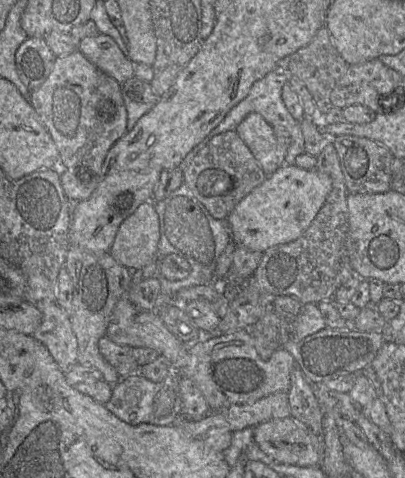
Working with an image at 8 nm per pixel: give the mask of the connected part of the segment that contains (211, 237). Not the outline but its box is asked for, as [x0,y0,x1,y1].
[154,183,231,309]

